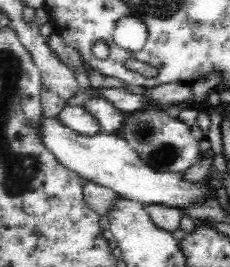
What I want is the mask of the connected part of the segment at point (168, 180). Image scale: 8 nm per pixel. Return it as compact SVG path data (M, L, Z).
M41 114L39 119L40 139L43 139L43 145L47 146L61 165L75 171L85 181L111 189L121 199L131 199L143 205L165 205L177 209L183 206L197 206L201 204L203 196L213 194L205 180L187 183L183 181L181 172L156 171L153 167L147 166L121 136L100 132L93 137L85 137L64 126L58 117L49 118Z

